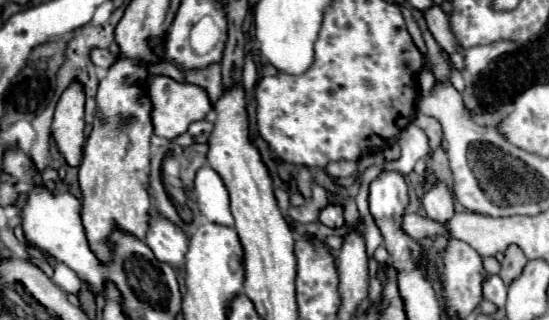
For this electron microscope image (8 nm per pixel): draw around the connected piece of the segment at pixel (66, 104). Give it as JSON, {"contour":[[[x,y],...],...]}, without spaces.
{"contour":[[[74,83],[62,93],[52,121],[52,137],[70,167],[80,167],[82,163],[86,141],[84,127],[84,93],[82,85]]]}

